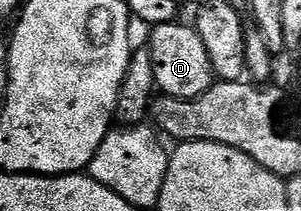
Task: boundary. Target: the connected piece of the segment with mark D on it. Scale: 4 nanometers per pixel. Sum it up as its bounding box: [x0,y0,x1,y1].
[149,21,215,101]

